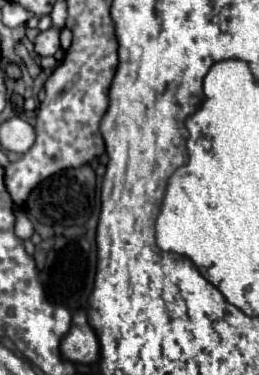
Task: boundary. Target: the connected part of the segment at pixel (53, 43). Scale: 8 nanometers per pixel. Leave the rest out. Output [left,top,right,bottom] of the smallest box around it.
[33,28,59,56]

